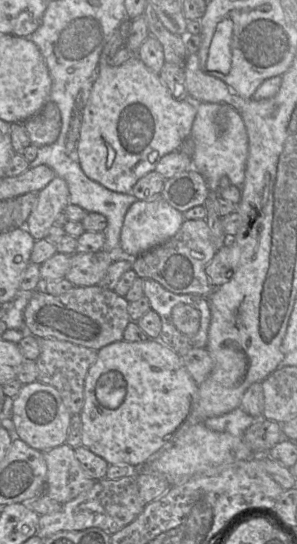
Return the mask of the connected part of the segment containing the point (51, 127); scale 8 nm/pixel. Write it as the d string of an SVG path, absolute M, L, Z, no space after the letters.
M49 100L43 108L23 122L31 144L38 148L54 143L61 129L61 115L57 105Z

